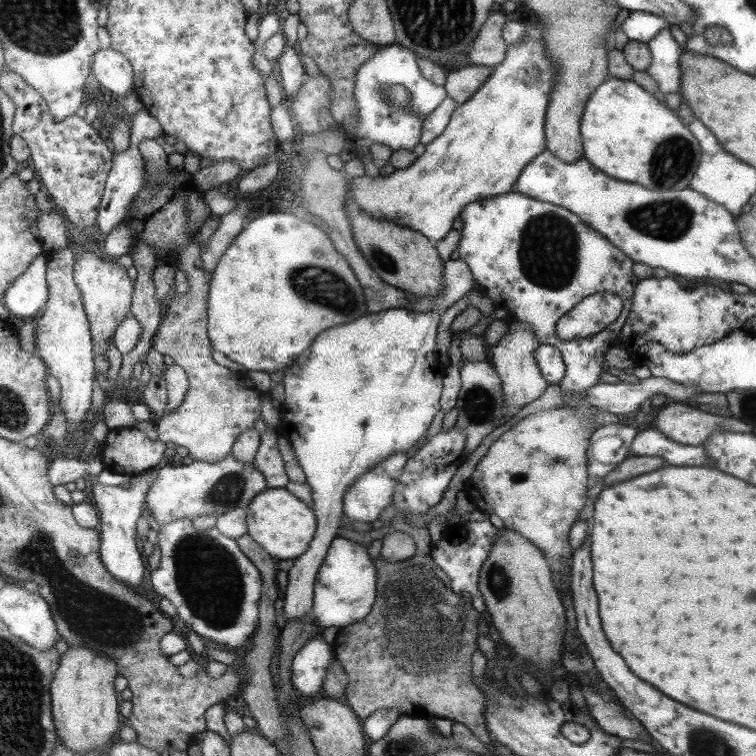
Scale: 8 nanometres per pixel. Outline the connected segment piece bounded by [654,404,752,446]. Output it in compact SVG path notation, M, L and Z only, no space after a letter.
M672 404L664 410L658 410L654 416L656 428L670 440L686 446L700 446L714 430L730 430L732 432L748 432L752 426L746 422L734 420L734 417L712 415L701 411L696 405L682 406Z

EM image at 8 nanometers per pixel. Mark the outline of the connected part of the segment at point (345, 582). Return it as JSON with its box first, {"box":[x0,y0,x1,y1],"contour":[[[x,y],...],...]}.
{"box":[314,538,379,629],"contour":[[[336,538],[320,567],[315,584],[314,619],[326,629],[330,626],[345,627],[363,620],[371,613],[379,594],[375,561],[370,558],[367,546],[350,539]]]}

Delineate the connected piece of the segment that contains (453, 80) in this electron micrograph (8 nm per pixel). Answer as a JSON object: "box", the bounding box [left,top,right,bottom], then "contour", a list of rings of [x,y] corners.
{"box":[447,65,493,105],"contour":[[[468,65],[447,73],[448,96],[459,105],[464,104],[492,76],[493,67]]]}

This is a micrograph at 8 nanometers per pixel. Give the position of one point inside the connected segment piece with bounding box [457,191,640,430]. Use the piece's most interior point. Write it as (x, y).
(538, 260)

